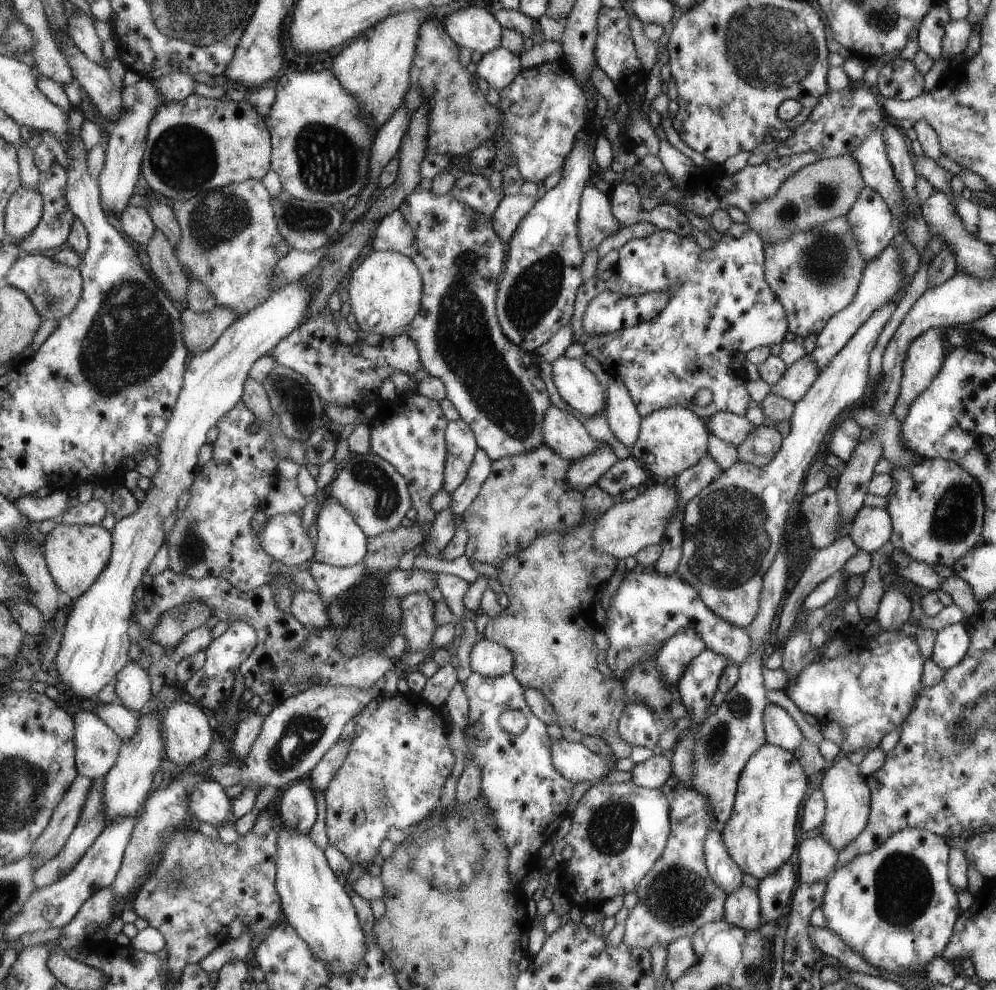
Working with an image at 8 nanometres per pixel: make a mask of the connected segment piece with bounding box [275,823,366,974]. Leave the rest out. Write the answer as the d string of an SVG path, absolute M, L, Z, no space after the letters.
M279 824L277 841L277 881L281 896L282 918L305 939L315 956L330 964L339 974L355 972L366 955L366 936L358 923L357 912L349 902L343 886L337 882L322 851L309 838L291 826Z

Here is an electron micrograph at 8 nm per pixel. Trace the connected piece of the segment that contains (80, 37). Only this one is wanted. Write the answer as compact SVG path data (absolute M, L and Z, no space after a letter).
M77 14L71 18L68 34L77 47L97 66L105 66L103 42L95 30L95 20L89 14Z

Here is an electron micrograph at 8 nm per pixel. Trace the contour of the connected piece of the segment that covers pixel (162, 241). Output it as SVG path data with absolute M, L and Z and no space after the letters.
M155 229L146 246L150 274L155 276L155 281L163 286L163 291L167 292L171 300L185 303L188 280L175 258L172 244L161 234L161 230Z

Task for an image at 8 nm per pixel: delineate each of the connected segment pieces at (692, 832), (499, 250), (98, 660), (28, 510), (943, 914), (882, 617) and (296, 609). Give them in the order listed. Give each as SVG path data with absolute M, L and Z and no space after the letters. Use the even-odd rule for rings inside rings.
M671 775L660 790L669 800L670 835L661 857L634 889L639 899L625 920L622 943L627 948L649 949L655 942L666 948L680 937L692 936L707 922L722 921L725 916L727 894L706 870L705 839L711 820L702 795L679 786ZM639 904L645 904L654 914L639 914Z
M418 189L413 190L406 198L403 198L403 202L398 207L401 216L411 230L413 230L413 244L409 246L407 250L407 258L415 264L415 267L419 270L419 275L422 276L422 299L421 309L412 322L409 322L407 326L408 330L404 331L407 334L407 338L411 338L418 348L418 358L421 360L421 369L426 375L435 377L443 382L443 388L445 388L445 398L451 402L452 406L455 406L455 410L460 416L460 420L463 420L474 432L474 438L477 440L478 448L485 450L487 457L493 461L497 458L513 456L513 454L524 454L531 452L544 444L542 439L542 419L543 414L550 407L550 401L548 398L547 390L545 390L545 384L539 380L539 368L533 364L531 360L531 354L527 354L527 360L525 360L525 351L521 348L514 346L509 339L503 335L502 328L497 324L497 280L499 280L499 274L503 270L503 256L505 256L505 250L499 242L499 236L494 230L494 219L487 218L487 214L481 214L479 210L475 210L474 207L467 206L463 202L459 202L457 198L453 198L449 192L445 194L433 194L431 190L420 191Z
M307 282L287 284L271 294L262 305L233 320L211 348L191 356L182 393L178 394L175 410L157 445L159 470L153 474L151 486L144 492L145 498L137 510L119 520L111 530L114 550L110 565L95 585L74 602L68 617L61 622L61 646L56 655L59 687L71 690L79 702L95 700L130 662L129 624L133 592L155 553L164 544L163 520L175 510L179 494L189 489L194 481L198 451L205 443L207 431L242 399L250 367L302 323L312 297Z
M52 489L52 492L44 498L35 498L33 494L21 496L16 501L18 508L30 520L37 523L43 520L52 519L54 522L61 521L61 518L68 512L67 504L69 496L67 491Z
M910 828L892 834L875 850L834 870L827 879L820 904L827 929L837 934L865 962L883 972L923 974L931 961L942 956L952 937L953 922L960 916L955 888L947 880L947 852L949 848L943 837L931 831Z
M887 588L883 592L874 619L881 630L898 630L909 622L911 612L910 598L897 588Z
M294 588L290 614L307 630L330 626L329 611L318 594Z

